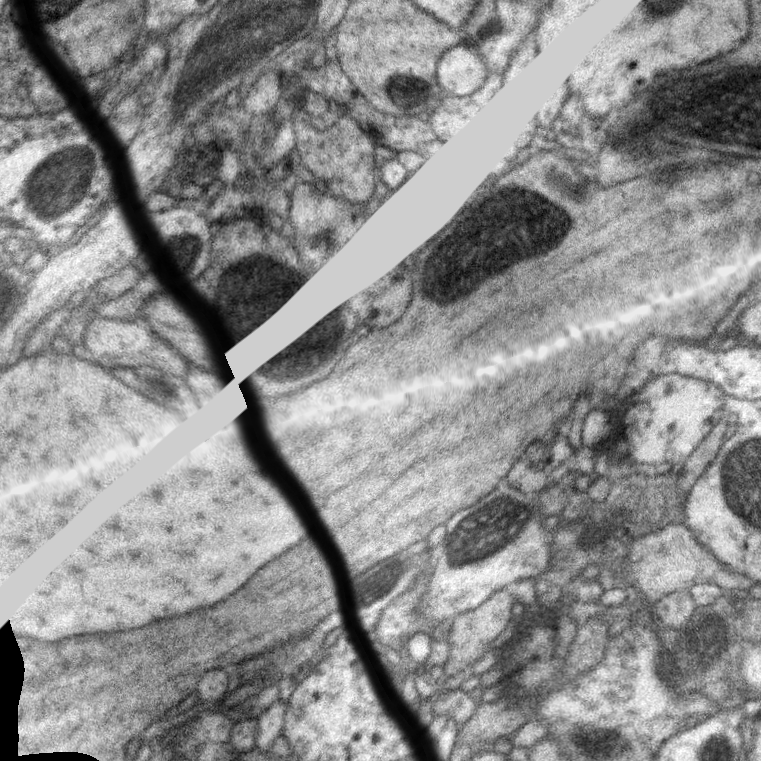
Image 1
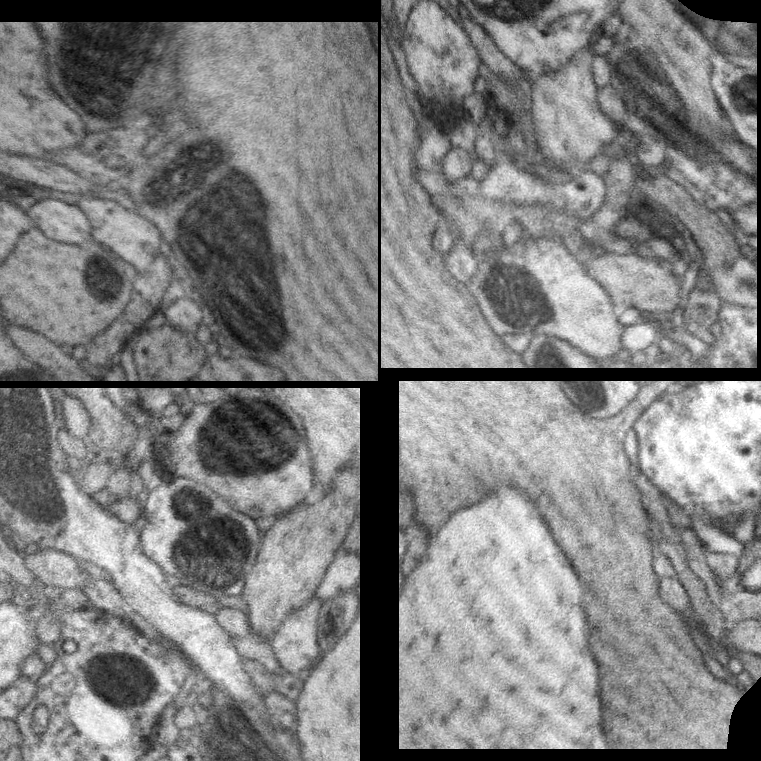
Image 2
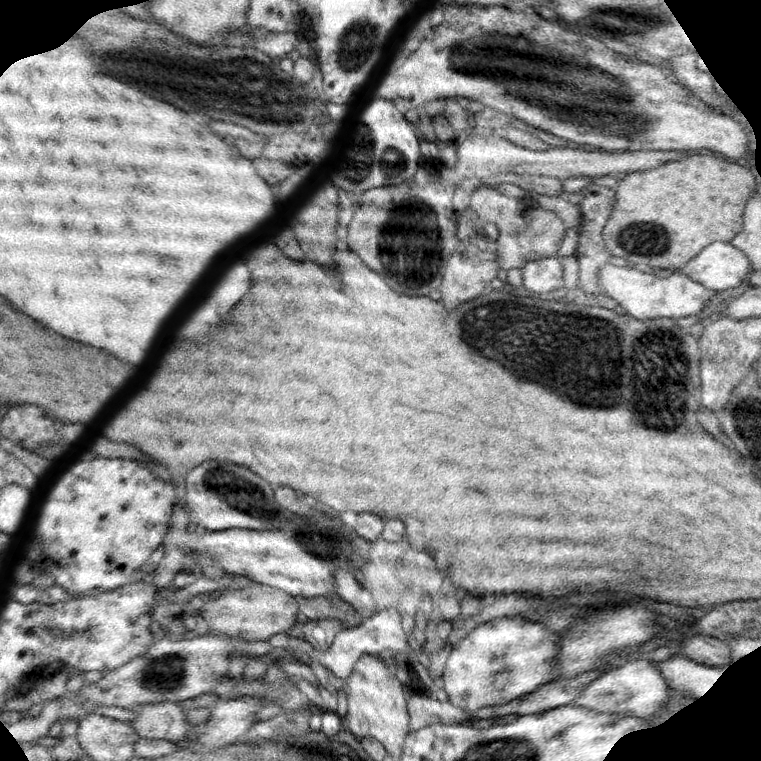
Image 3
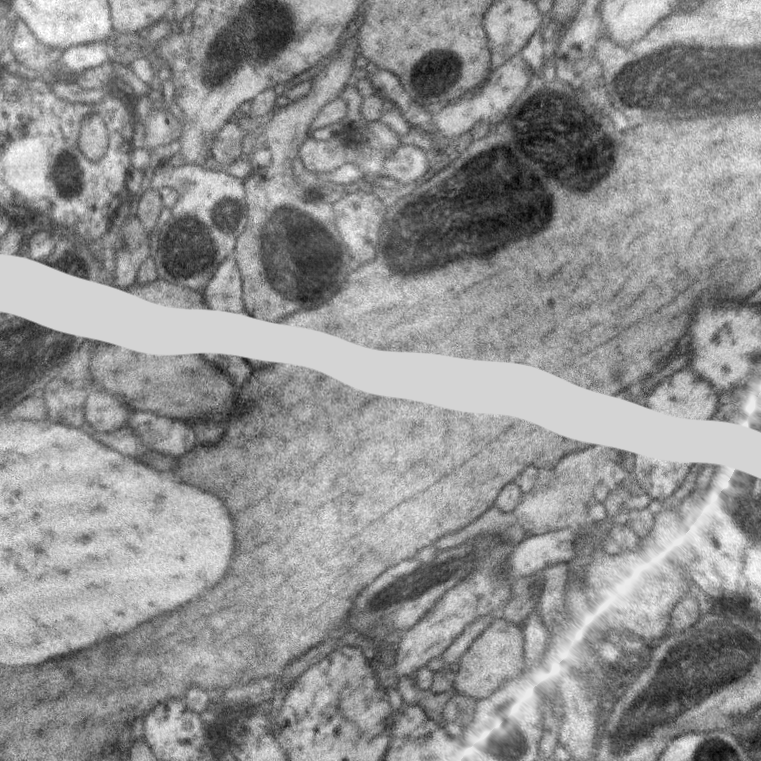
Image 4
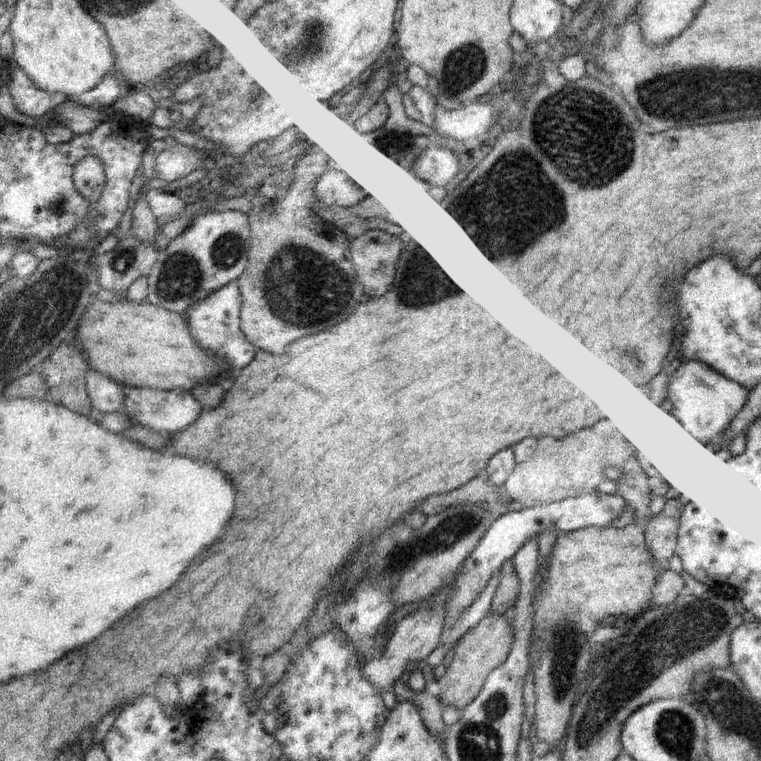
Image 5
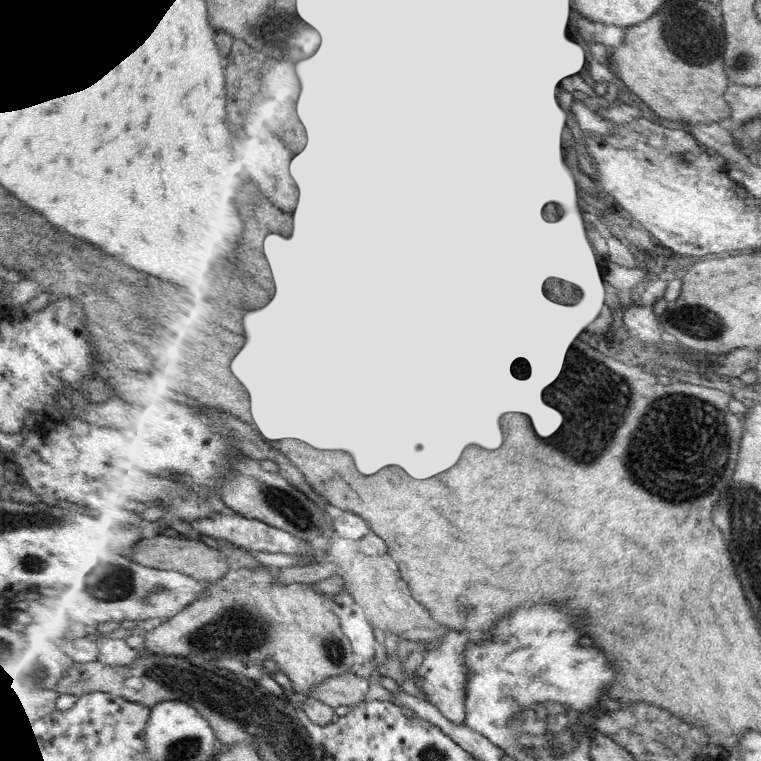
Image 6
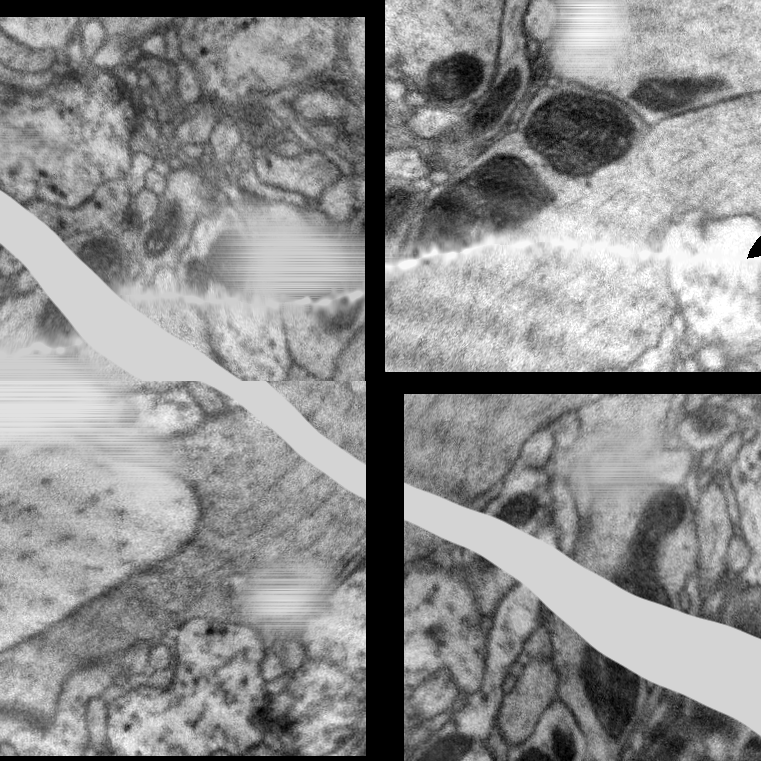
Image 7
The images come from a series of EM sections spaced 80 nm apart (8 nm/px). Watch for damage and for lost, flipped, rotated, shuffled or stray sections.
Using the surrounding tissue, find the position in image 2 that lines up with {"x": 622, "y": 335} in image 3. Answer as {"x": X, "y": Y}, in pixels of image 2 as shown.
{"x": 179, "y": 224}

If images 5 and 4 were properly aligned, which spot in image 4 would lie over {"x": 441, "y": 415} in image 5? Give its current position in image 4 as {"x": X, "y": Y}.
{"x": 444, "y": 453}

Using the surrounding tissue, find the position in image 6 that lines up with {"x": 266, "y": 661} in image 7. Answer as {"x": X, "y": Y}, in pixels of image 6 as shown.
{"x": 88, "y": 400}

